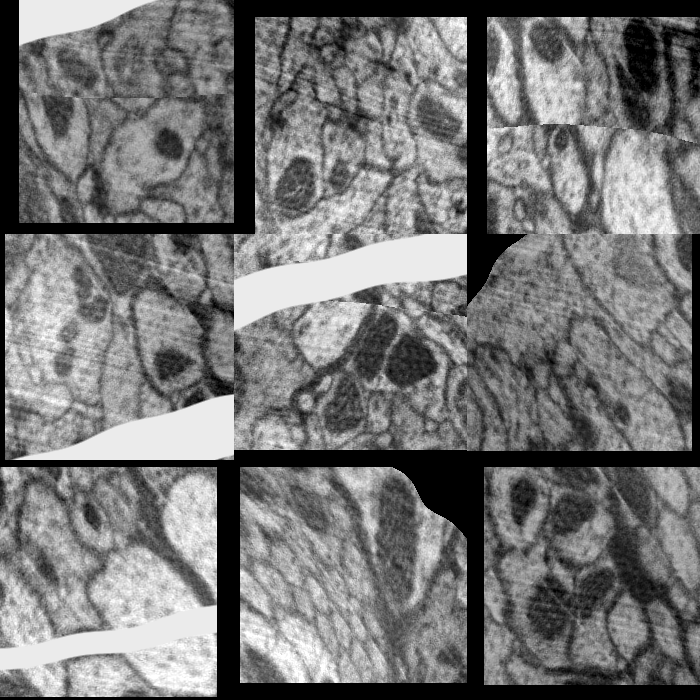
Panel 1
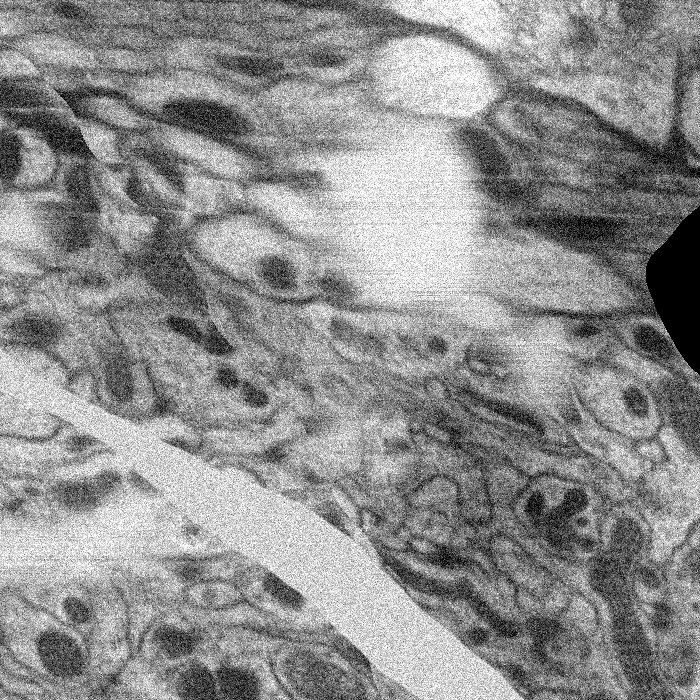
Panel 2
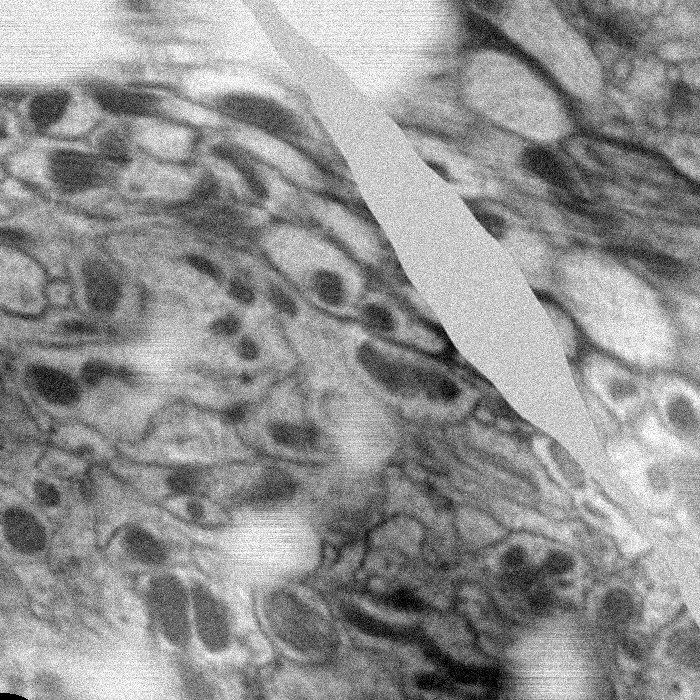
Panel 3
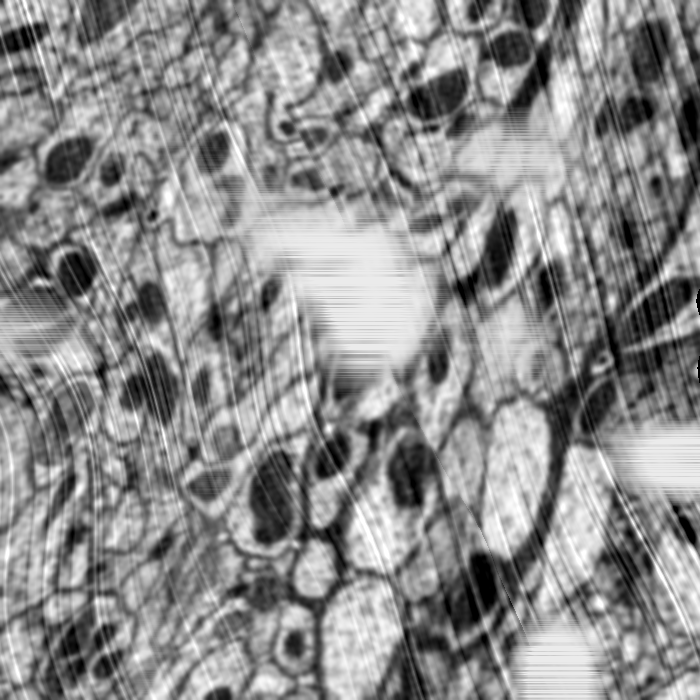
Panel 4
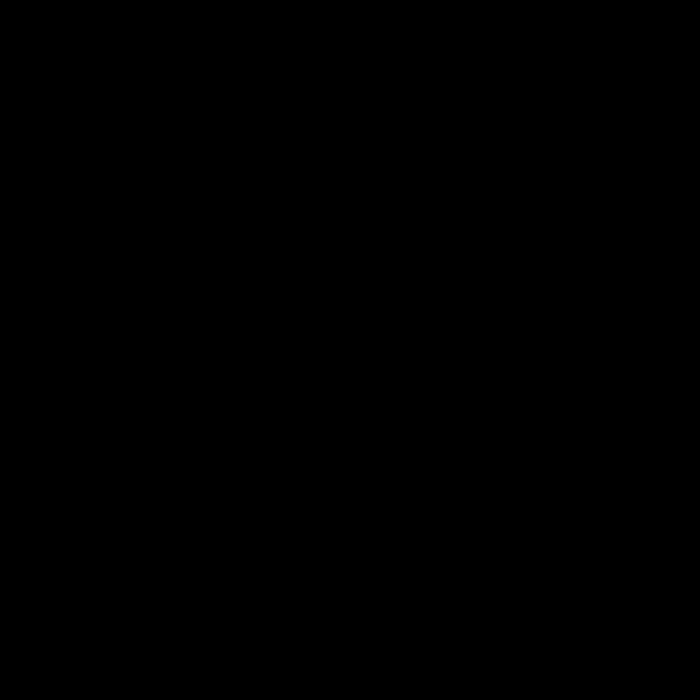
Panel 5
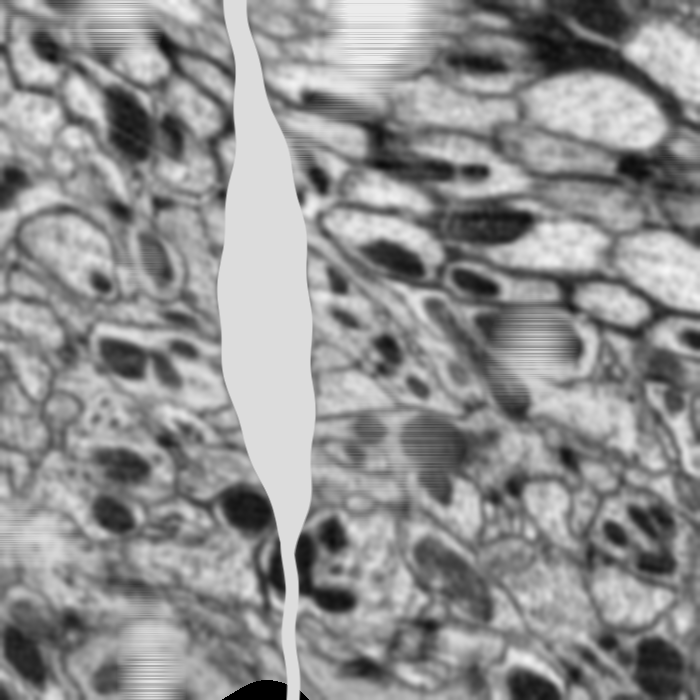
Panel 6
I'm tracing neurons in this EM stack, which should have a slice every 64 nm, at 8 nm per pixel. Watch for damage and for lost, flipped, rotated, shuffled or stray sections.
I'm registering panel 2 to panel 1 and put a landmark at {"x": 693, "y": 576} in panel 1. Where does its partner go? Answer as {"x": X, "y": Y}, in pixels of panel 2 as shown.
{"x": 100, "y": 58}

